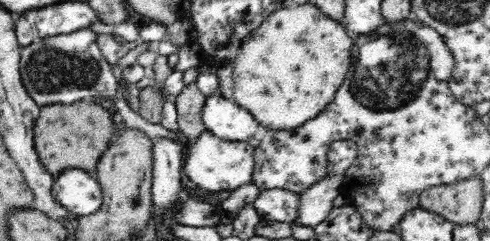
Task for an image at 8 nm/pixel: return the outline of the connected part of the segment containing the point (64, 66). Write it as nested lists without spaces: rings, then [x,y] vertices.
[[[88,29],[74,33],[50,36],[20,51],[19,73],[21,83],[31,100],[41,109],[52,104],[70,105],[89,100],[92,95],[110,95],[107,105],[113,103],[112,95],[119,82],[119,73],[100,52],[97,35]]]

